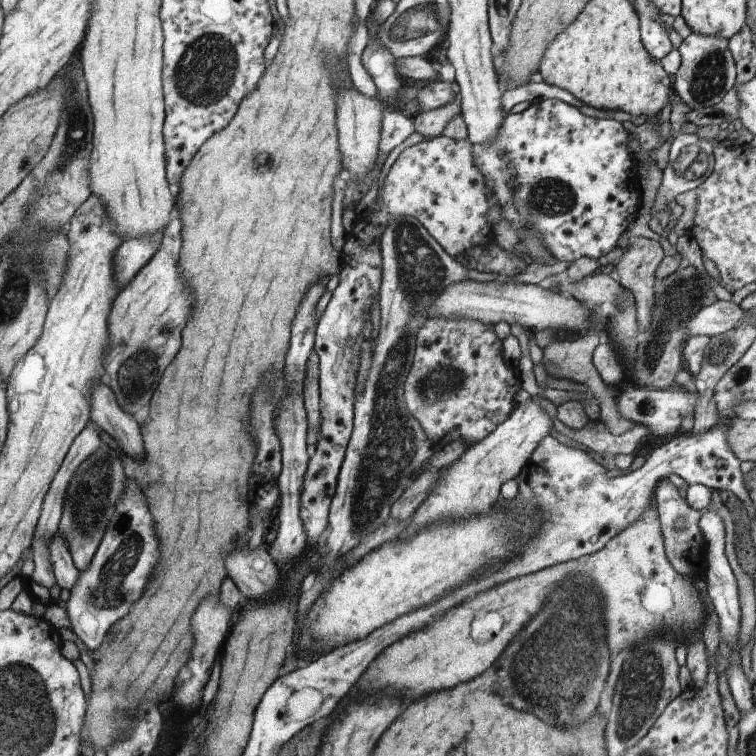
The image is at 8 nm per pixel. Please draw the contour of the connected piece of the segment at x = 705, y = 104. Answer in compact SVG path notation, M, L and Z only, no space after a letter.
M691 33L680 44L678 51L681 65L672 77L672 91L676 92L692 111L716 106L735 86L736 63L732 58L728 42L729 40L720 36L700 36Z

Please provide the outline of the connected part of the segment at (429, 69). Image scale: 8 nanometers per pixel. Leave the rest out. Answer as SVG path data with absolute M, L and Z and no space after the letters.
M396 57L394 62L396 74L402 78L414 80L454 82L455 69L449 62L440 64L424 57Z

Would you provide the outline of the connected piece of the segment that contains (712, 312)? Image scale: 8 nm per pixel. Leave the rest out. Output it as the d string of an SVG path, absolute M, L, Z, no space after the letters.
M716 300L710 306L701 308L694 318L686 322L686 334L689 337L702 335L709 338L740 326L746 318L746 311L734 301Z

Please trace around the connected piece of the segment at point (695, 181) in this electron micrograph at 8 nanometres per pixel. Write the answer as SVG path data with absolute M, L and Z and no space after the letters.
M694 133L681 134L674 139L669 151L669 160L663 170L664 178L661 180L649 216L654 216L656 212L665 211L668 204L676 200L678 194L698 188L712 174L712 170L714 170L714 144L716 142L719 141L704 140L704 138L698 138Z

